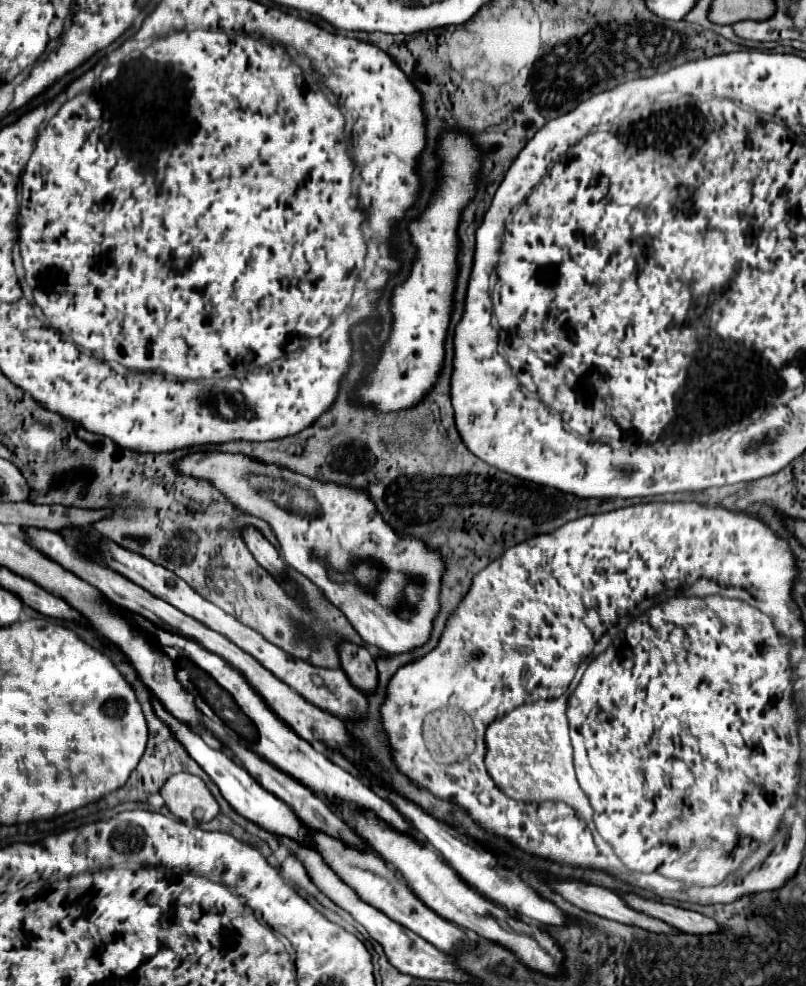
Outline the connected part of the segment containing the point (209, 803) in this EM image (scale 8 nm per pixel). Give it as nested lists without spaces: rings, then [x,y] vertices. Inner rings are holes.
[[[190,773],[172,775],[160,795],[164,797],[170,813],[182,821],[212,821],[220,813],[220,805],[210,789],[206,789],[200,777]]]

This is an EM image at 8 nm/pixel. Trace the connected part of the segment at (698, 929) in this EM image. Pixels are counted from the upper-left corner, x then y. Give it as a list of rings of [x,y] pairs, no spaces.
[[[624,895],[626,903],[632,905],[632,909],[638,909],[642,913],[648,913],[656,919],[668,921],[670,925],[674,925],[676,929],[684,931],[684,933],[694,933],[694,935],[710,935],[710,933],[720,933],[720,925],[716,921],[712,921],[710,917],[704,917],[696,911],[688,911],[682,907],[674,907],[674,905],[664,905],[664,903],[656,903],[650,899],[642,899],[638,895]]]

